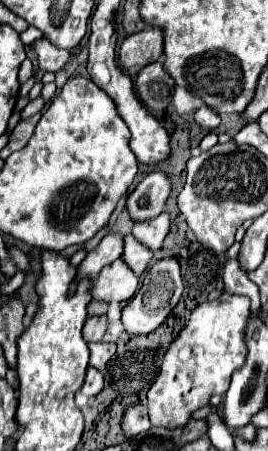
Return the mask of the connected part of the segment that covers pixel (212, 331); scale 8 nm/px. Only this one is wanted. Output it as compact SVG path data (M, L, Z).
M222 294L214 302L202 302L192 310L190 320L186 326L174 336L170 342L160 372L156 376L156 382L148 390L148 414L152 426L162 426L162 428L180 428L188 420L192 420L192 414L200 410L202 406L210 404L210 398L220 394L224 396L232 372L242 368L246 362L246 320L250 316L250 300L246 296L232 296L232 294Z

